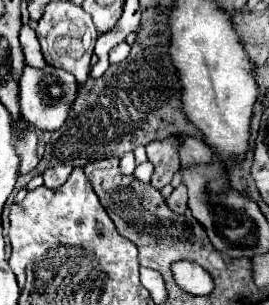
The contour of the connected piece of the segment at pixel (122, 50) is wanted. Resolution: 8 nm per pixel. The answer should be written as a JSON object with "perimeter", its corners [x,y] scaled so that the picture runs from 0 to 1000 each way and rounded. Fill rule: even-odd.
{"perimeter":[[[468,138],[424,151],[424,157],[409,164],[409,210],[439,210],[439,203],[454,203],[476,177],[483,177],[483,151],[476,151]]]}

